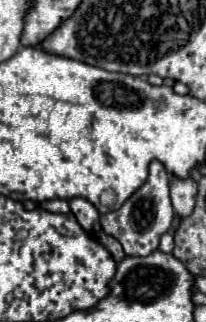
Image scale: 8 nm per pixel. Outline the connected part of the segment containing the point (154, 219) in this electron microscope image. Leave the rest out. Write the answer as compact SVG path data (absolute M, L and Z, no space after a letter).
M154 160L150 164L148 180L122 204L122 208L108 212L100 218L102 228L124 246L126 256L148 256L148 254L152 254L158 248L160 236L164 232L168 232L172 218L174 218L174 210L172 210L170 196L168 196L168 184L170 184L170 174L166 172L162 162Z

